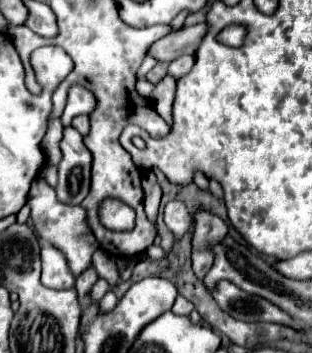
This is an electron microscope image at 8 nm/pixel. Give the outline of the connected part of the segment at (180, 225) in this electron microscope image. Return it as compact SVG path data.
M179 200L167 202L163 216L165 216L165 224L167 224L167 228L175 234L175 238L177 238L177 236L183 236L183 234L187 232L189 224L191 224L191 216L189 216L185 204L179 202Z

